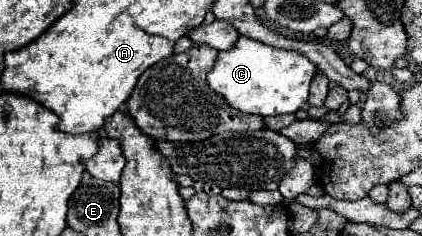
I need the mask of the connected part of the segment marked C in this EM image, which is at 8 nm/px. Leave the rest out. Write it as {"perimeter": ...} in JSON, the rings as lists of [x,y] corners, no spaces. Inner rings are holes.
{"perimeter":[[[240,36],[230,50],[218,52],[206,80],[230,108],[242,110],[244,114],[278,116],[294,114],[304,102],[308,102],[308,88],[316,70],[318,68],[306,56],[294,50],[278,50],[258,40]]]}

